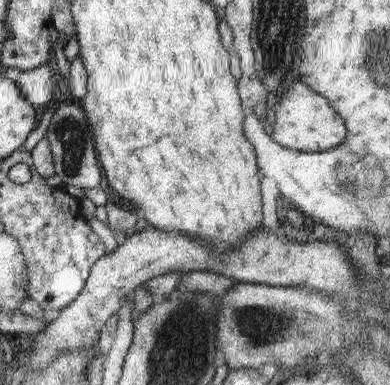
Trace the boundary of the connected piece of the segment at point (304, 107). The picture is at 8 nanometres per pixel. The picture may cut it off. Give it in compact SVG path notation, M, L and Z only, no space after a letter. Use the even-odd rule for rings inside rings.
M290 78L278 96L276 122L272 123L272 140L280 146L300 152L324 152L342 144L347 136L344 119L331 107L327 97L311 89L298 78Z

